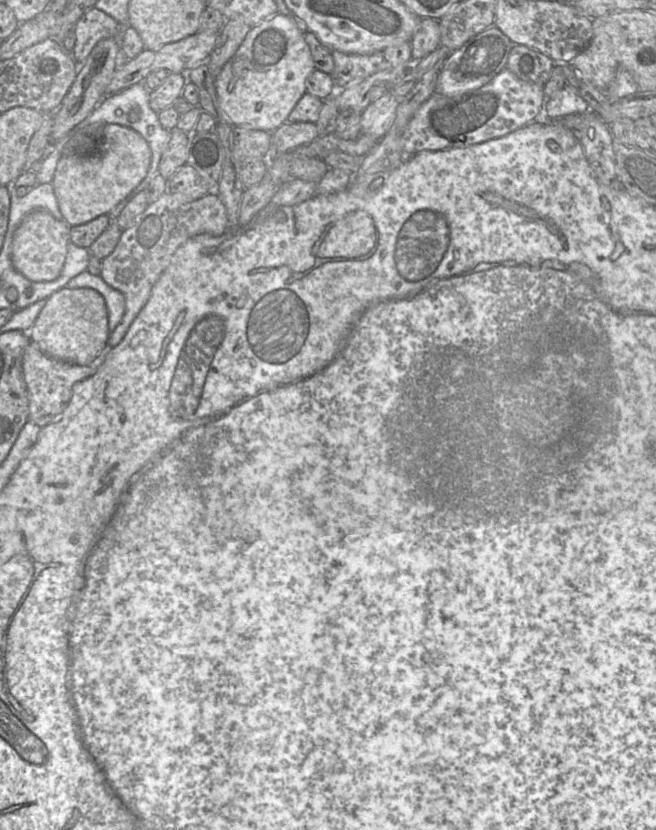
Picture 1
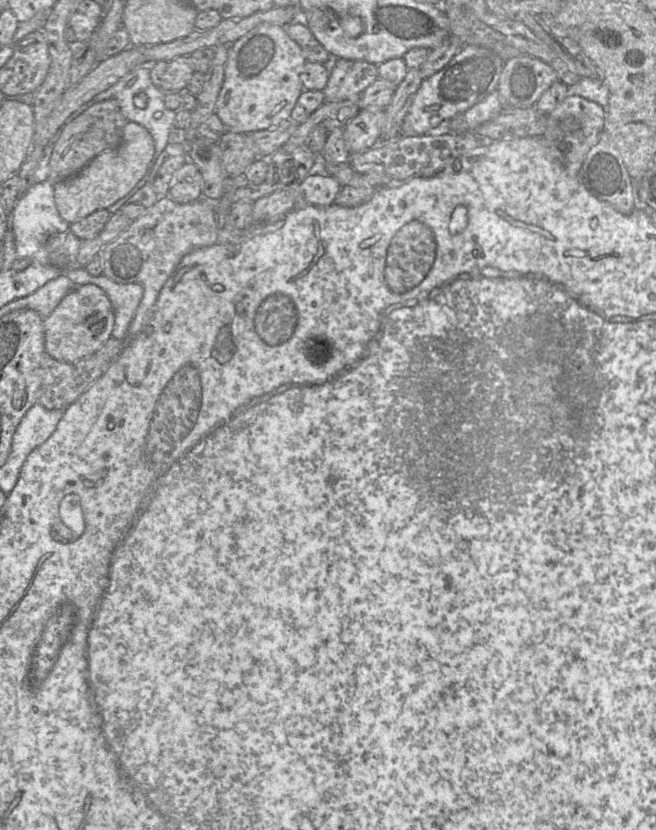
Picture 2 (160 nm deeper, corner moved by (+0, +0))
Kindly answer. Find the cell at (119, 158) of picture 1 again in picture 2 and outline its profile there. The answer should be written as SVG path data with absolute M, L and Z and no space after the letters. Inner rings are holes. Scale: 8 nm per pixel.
M126 122L117 148L103 151L75 176L54 183L54 199L60 216L72 224L113 205L145 175L154 153L154 140L149 131L138 123Z

